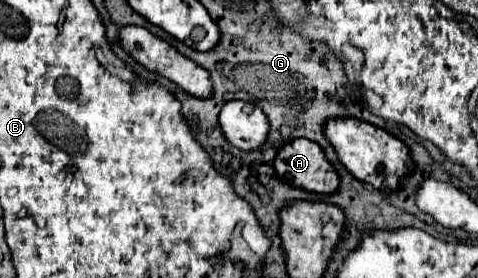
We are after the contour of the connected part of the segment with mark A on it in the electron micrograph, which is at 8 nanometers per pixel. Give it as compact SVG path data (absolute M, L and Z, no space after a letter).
M306 138L284 144L274 158L276 174L282 182L316 194L332 194L338 188L338 174L326 160L322 148Z

